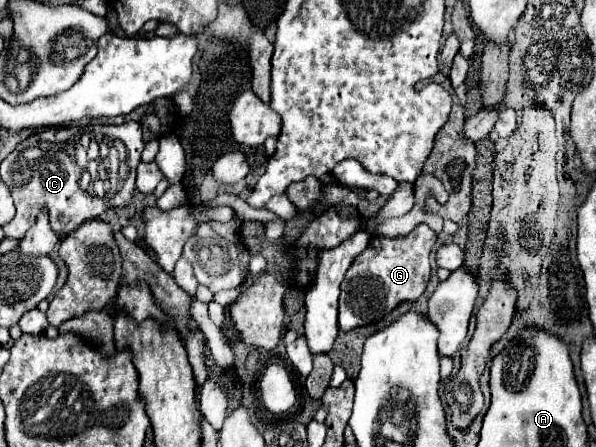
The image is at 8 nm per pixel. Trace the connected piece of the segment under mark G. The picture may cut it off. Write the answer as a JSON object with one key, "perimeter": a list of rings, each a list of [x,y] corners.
{"perimeter":[[[421,224],[403,238],[371,238],[369,246],[353,260],[339,296],[339,328],[349,332],[383,320],[401,302],[415,302],[427,288],[431,278],[429,256],[435,246],[435,232]]]}

